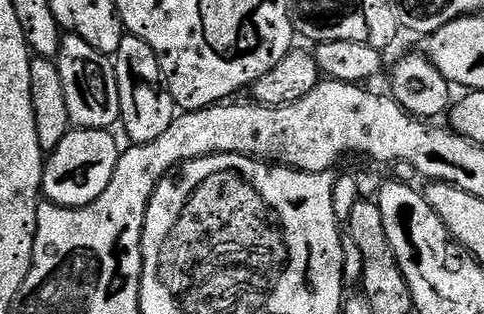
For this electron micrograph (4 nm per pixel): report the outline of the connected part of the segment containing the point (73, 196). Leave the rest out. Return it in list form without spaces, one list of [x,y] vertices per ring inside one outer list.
[[[72,128],[46,158],[42,196],[50,204],[63,205],[66,209],[80,209],[96,201],[105,187],[109,187],[109,179],[113,179],[113,171],[119,162],[121,145],[115,142],[115,135],[105,129]]]

